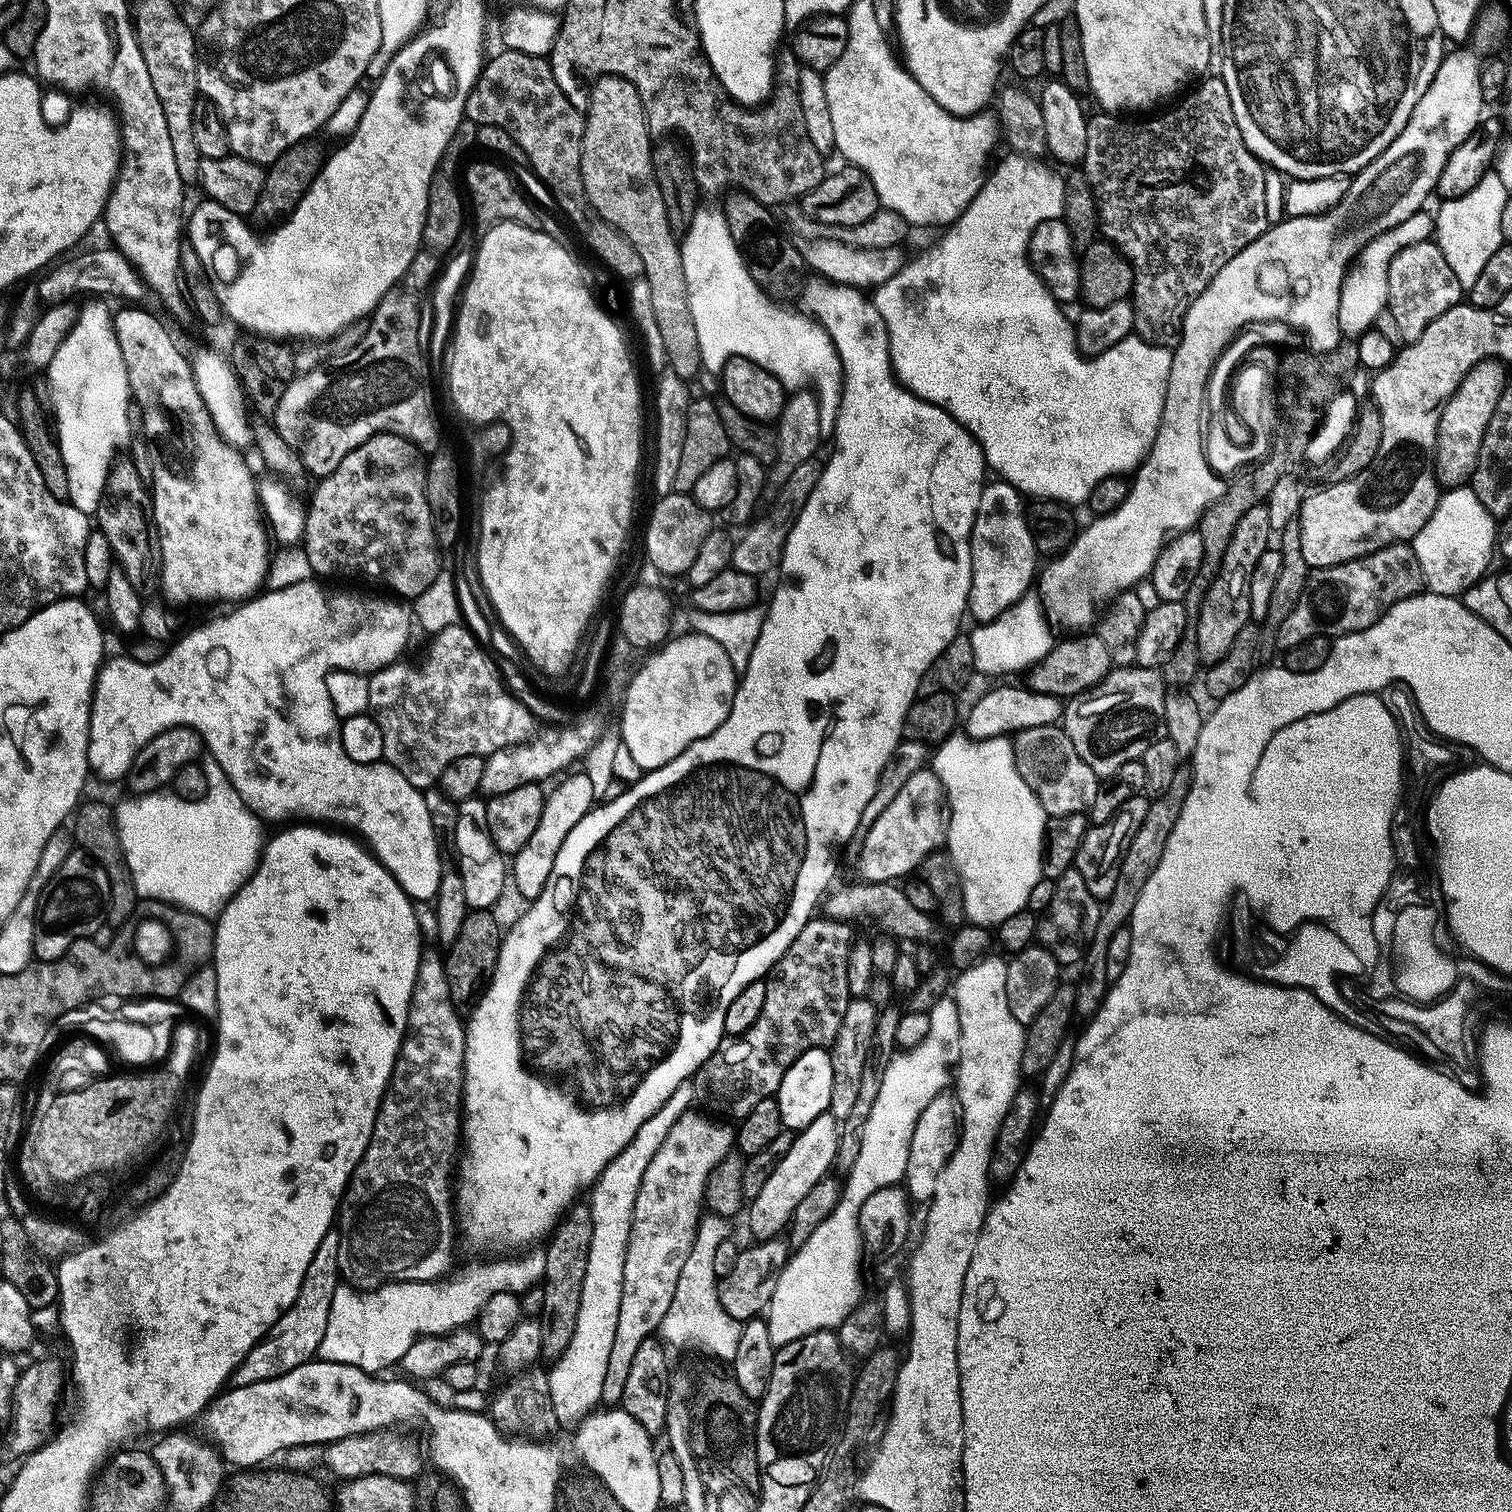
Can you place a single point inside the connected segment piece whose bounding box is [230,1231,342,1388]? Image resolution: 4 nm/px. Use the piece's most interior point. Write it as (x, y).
(296, 1338)

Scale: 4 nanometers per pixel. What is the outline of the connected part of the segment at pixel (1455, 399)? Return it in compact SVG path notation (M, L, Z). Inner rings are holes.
M1495 359L1484 360L1468 371L1458 390L1440 409L1440 421L1436 427L1436 479L1445 489L1458 488L1471 481L1478 462L1478 450L1482 446L1482 434L1494 416L1498 398L1502 398L1506 379L1504 371L1503 363Z

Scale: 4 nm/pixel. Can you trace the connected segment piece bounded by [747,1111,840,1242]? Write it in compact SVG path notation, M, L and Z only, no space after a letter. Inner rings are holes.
M827 1111L814 1118L810 1126L795 1133L790 1150L786 1150L783 1158L776 1163L770 1178L766 1178L766 1186L762 1186L758 1198L751 1200L747 1209L748 1228L756 1235L757 1241L763 1242L779 1237L783 1228L785 1231L798 1202L806 1198L810 1186L814 1186L814 1182L818 1182L823 1176L829 1175L831 1168L828 1167L837 1163L836 1148L839 1144L838 1122Z

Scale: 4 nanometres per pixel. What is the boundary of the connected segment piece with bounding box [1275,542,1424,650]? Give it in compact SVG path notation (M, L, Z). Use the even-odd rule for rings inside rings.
M1411 543L1388 544L1369 556L1361 556L1358 560L1351 560L1345 564L1335 564L1325 568L1313 568L1308 573L1308 581L1302 590L1302 598L1298 598L1298 606L1275 629L1276 644L1280 650L1296 648L1311 636L1326 636L1335 638L1349 636L1352 632L1366 630L1387 612L1390 606L1402 602L1406 598L1417 595L1424 588L1424 575L1418 566L1418 558L1414 554Z

